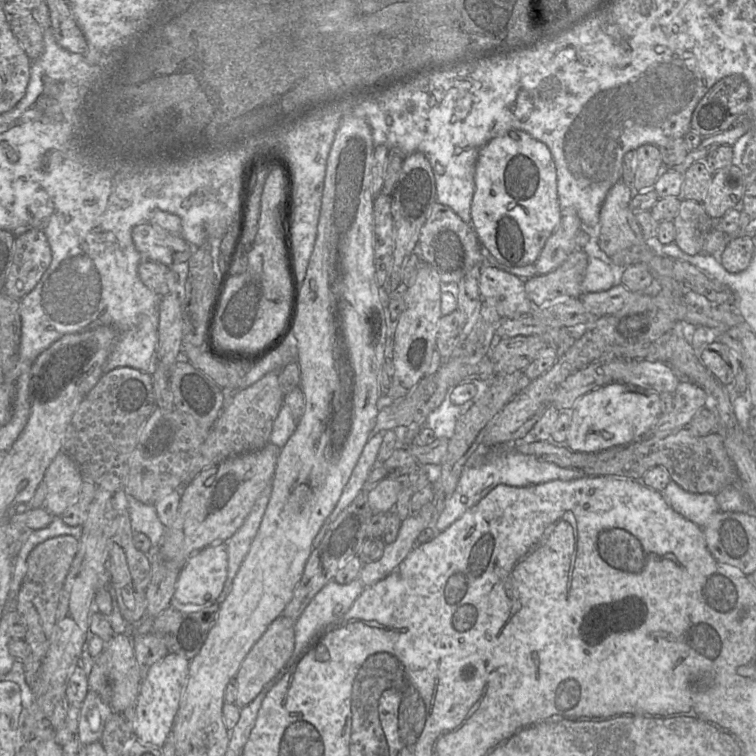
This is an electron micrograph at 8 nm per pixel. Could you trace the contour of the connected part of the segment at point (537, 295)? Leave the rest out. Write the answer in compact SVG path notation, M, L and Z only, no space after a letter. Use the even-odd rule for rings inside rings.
M582 249L574 251L559 267L525 280L525 292L534 307L559 297L580 297L589 257Z

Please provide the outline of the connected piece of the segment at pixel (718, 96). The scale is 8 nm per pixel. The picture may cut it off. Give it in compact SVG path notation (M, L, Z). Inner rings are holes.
M741 75L718 81L699 101L691 118L691 130L703 138L730 129L744 121L750 87Z

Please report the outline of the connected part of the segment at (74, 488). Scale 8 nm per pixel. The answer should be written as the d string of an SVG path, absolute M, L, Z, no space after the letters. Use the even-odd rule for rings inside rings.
M61 450L48 466L43 481L46 485L43 507L52 516L61 516L77 500L84 477L74 460L64 450Z

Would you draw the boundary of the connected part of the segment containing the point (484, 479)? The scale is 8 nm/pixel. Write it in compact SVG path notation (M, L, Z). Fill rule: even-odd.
M508 447L493 451L479 466L462 469L455 491L445 503L435 527L444 531L459 520L470 508L487 496L497 486L528 487L554 480L573 480L585 476L579 469L563 468L554 463L541 460L529 454L523 454Z

